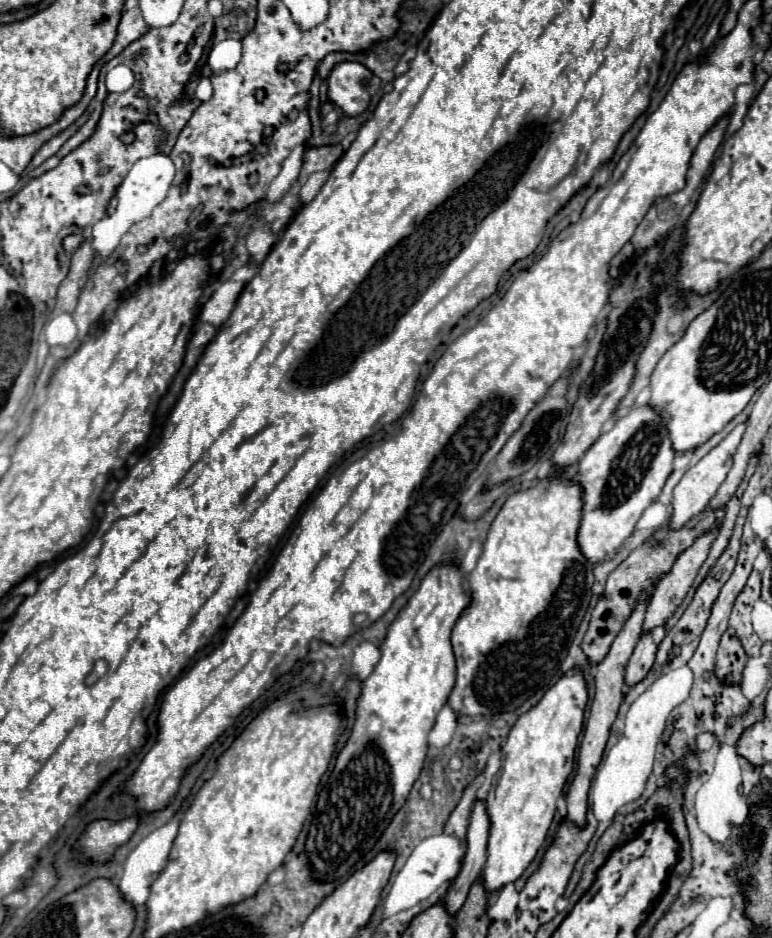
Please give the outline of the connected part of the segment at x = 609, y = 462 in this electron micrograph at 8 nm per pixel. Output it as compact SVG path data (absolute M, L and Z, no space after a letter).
M649 405L639 409L629 409L623 417L615 419L615 425L611 431L601 435L589 447L589 451L581 457L577 471L573 475L573 481L583 489L583 517L579 523L577 541L579 541L579 551L583 553L583 557L587 557L587 561L591 561L593 565L601 563L605 555L617 551L619 545L623 545L623 541L633 533L643 511L659 497L667 477L671 475L673 457L675 457L675 451L671 447L667 429L659 413Z

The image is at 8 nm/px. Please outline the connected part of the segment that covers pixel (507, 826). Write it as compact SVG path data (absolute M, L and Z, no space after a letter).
M581 673L561 677L543 699L511 727L509 737L501 747L501 769L493 777L491 797L485 801L491 827L481 881L487 893L499 891L503 885L517 881L543 845L557 811L557 799L573 771L587 697L587 685Z

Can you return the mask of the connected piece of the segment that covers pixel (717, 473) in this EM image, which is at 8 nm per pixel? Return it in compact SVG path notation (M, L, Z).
M745 421L745 423L739 423L717 447L713 447L697 465L693 465L693 467L683 475L683 479L679 481L679 485L677 485L675 491L673 491L673 517L671 517L671 521L669 521L669 527L671 527L671 529L683 527L693 515L701 513L701 511L707 507L707 503L709 503L711 497L717 493L719 485L725 481L725 477L727 477L727 473L729 473L729 469L731 469L731 465L733 465L733 453L735 453L737 445L739 445L739 441L741 441L741 437L743 437L743 433L745 433L745 427L747 427L747 421Z

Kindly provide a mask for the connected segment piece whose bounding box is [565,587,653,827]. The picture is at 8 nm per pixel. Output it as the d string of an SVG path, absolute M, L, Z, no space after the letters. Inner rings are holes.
M653 587L647 589L643 593L643 597L639 599L639 605L637 609L633 611L633 615L629 617L629 621L625 623L623 631L617 635L617 639L613 641L611 645L611 651L607 653L605 661L597 665L595 669L595 697L593 697L593 703L591 703L591 711L589 711L589 719L587 719L587 725L585 725L585 731L583 731L583 739L581 739L581 747L579 747L579 755L577 755L577 771L575 771L575 777L567 789L567 821L571 821L573 825L577 827L583 827L587 825L587 793L589 793L589 785L591 785L591 779L597 771L597 765L603 757L603 751L605 751L605 743L609 739L609 729L617 717L617 711L619 711L619 705L625 697L625 667L627 667L627 661L641 637L641 627L643 627L643 617L645 617L645 609L649 605L649 599L651 599L651 593L653 593Z

